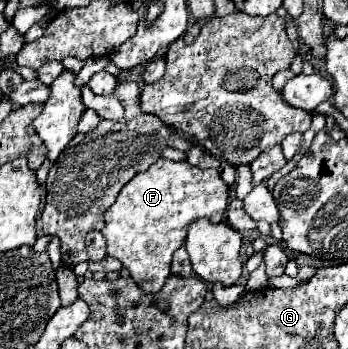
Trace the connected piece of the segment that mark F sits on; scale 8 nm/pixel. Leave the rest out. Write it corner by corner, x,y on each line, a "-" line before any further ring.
157,160
145,172
135,174
105,212
107,256
123,262
141,292
155,294
171,274
171,256
183,246
187,224
199,218
207,218
213,224
223,222
229,204
227,192
229,188
215,168
201,170
189,162

